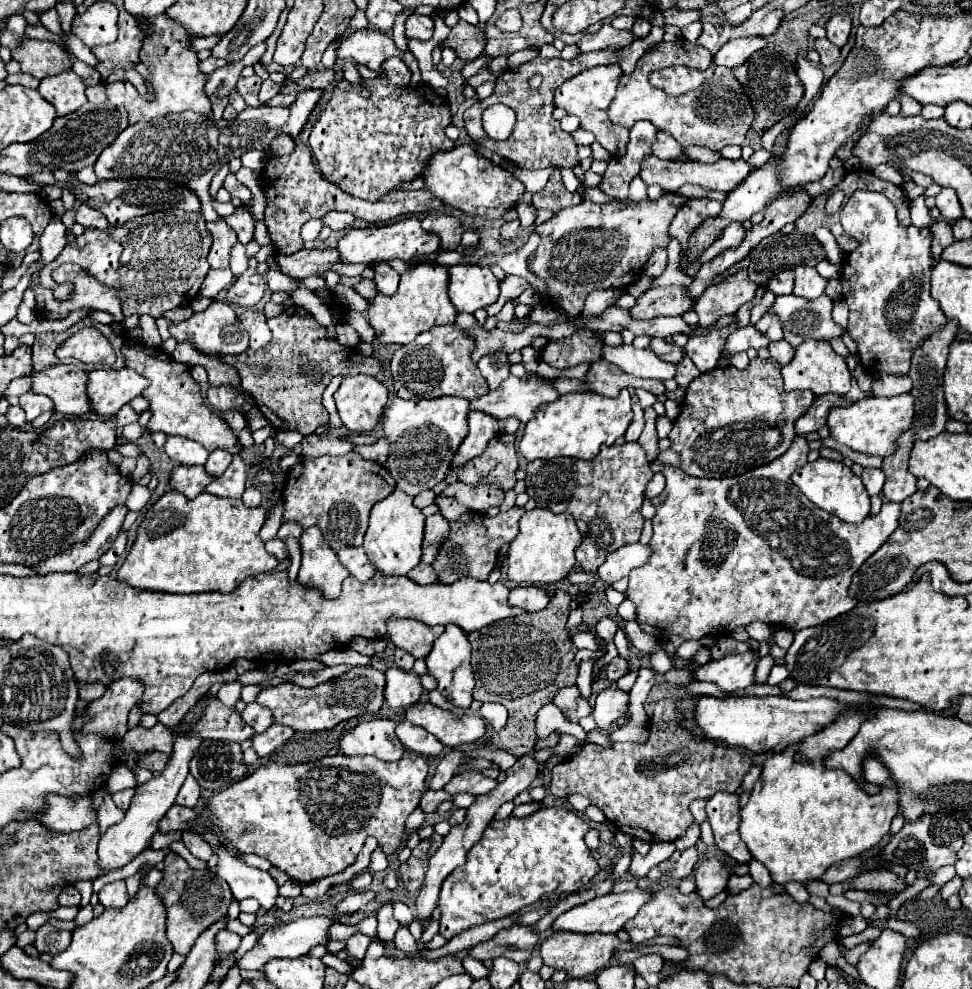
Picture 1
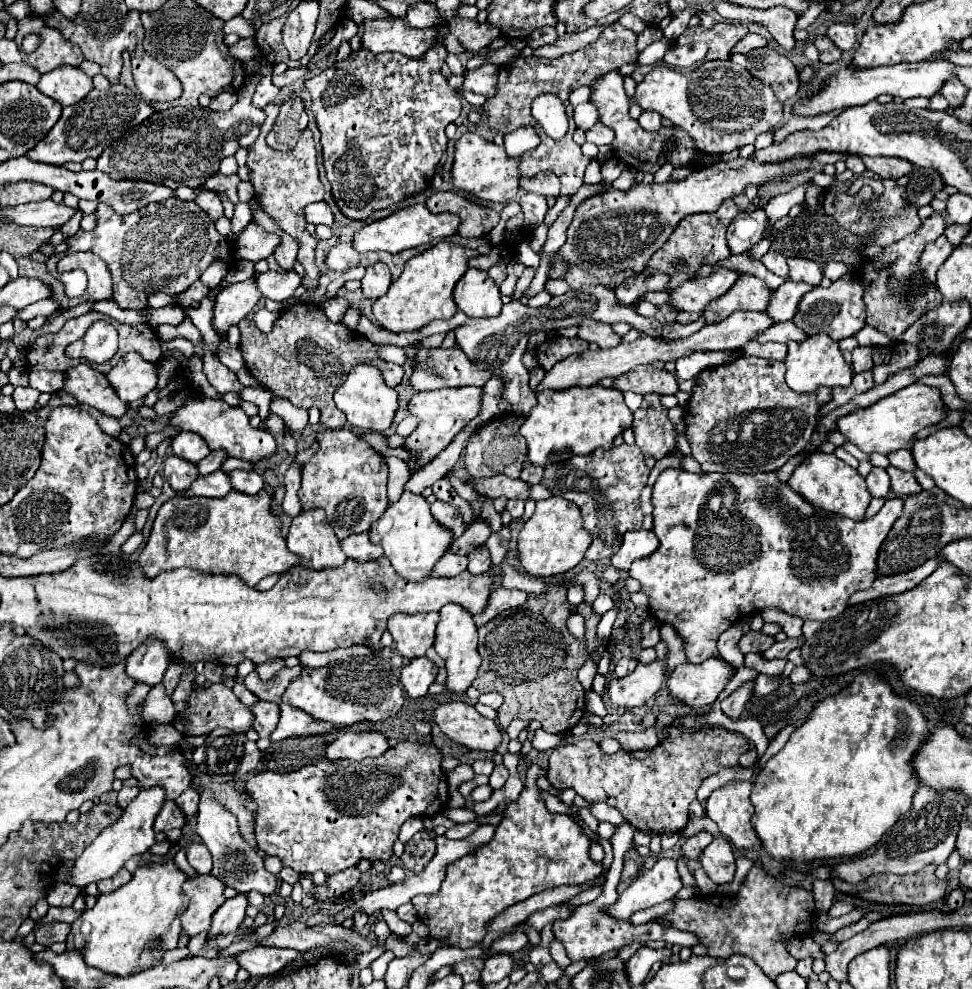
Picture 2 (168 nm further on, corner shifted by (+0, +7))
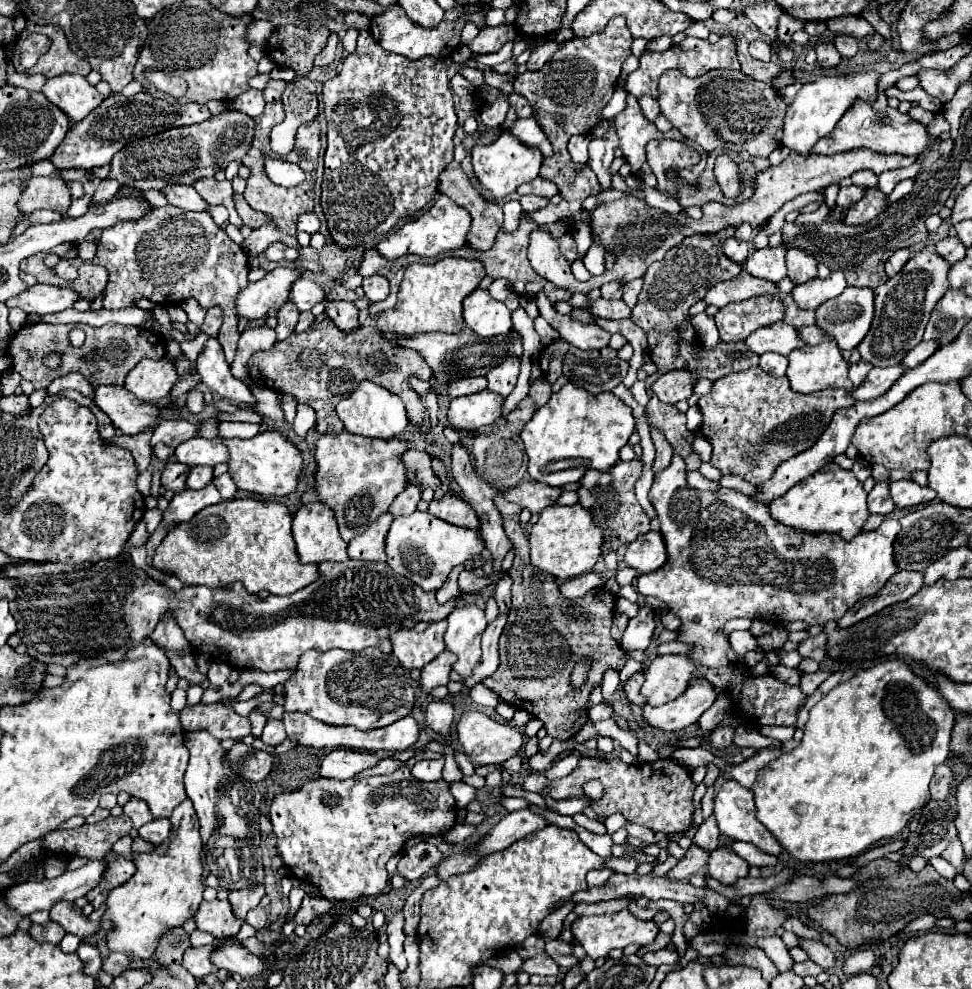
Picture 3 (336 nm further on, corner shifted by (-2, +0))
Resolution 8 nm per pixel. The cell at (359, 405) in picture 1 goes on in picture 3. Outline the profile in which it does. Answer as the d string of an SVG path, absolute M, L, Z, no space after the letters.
M363 381L357 387L357 391L353 391L347 399L343 399L337 405L337 415L349 433L363 435L369 439L375 439L375 437L391 439L391 437L397 437L399 433L403 433L403 429L407 427L407 413L405 413L403 401L399 401L399 397L395 397L393 393L389 393L387 389L383 389L371 381Z

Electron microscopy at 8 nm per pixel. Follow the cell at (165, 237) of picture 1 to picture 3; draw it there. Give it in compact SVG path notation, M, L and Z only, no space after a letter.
M165 205L143 217L143 221L103 229L93 263L103 265L109 271L103 299L105 309L131 307L141 297L165 307L189 297L195 297L203 307L219 306L223 309L223 325L217 339L223 345L227 363L233 363L239 341L235 299L237 293L247 287L249 263L245 251L213 223L213 217L207 211L193 213Z

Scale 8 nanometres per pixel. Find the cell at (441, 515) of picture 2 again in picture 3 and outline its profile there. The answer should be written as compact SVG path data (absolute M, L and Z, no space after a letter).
M445 495L439 501L433 499L429 503L429 513L447 521L447 523L459 525L459 527L479 529L479 517L471 509L471 505L465 503L459 495Z

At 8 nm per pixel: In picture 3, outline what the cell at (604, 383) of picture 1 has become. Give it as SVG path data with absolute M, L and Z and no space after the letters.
M671 371L655 381L653 391L663 403L673 405L681 399L689 399L693 395L693 385L695 381L689 371Z

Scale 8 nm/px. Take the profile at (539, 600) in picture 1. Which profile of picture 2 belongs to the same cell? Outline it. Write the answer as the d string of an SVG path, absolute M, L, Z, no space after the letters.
M503 586L495 588L493 594L491 594L491 598L489 598L491 602L489 602L485 614L477 614L475 624L481 626L481 624L489 622L491 618L495 618L497 614L501 614L503 610L509 610L513 606L523 606L527 598L529 598L527 592L521 592L521 590L509 590L509 588L503 588Z

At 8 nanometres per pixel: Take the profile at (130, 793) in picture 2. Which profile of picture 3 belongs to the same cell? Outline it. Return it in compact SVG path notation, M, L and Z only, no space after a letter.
M133 797L123 807L123 813L133 821L133 827L137 827L137 829L153 819L151 817L151 811L147 809L147 803L145 801L139 801L139 799L133 799Z

